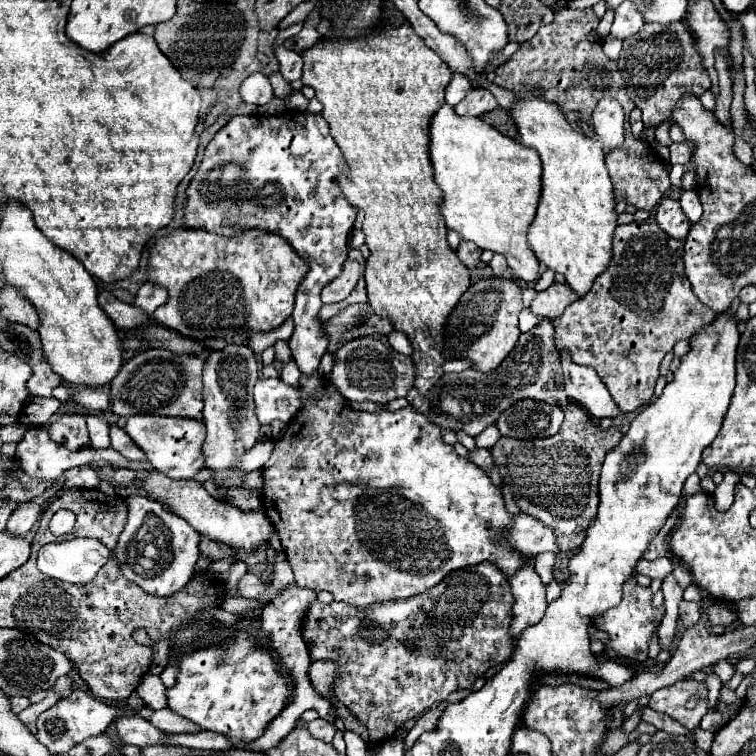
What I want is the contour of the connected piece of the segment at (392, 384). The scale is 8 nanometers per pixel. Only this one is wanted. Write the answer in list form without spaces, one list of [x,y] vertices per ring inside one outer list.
[[[366,335],[344,343],[334,355],[334,369],[330,373],[332,383],[340,389],[340,393],[348,401],[374,401],[388,403],[398,397],[406,397],[406,393],[414,387],[416,367],[412,357],[398,353],[386,335]]]

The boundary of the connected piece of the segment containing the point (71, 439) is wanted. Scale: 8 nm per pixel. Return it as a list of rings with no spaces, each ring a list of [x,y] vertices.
[[[64,413],[54,423],[48,425],[48,435],[52,441],[66,445],[72,451],[88,449],[90,437],[86,431],[86,419],[80,413]]]

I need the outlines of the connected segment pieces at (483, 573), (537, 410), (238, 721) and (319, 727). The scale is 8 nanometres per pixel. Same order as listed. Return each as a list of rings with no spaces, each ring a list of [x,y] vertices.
[[[478,563],[448,573],[438,585],[420,595],[372,605],[370,609],[354,609],[336,601],[330,605],[316,601],[306,613],[304,641],[312,659],[332,659],[340,665],[336,697],[368,727],[368,741],[378,743],[393,735],[406,721],[442,703],[452,691],[470,689],[480,675],[492,667],[502,667],[510,659],[516,643],[510,635],[512,605],[514,597],[504,573],[494,563]]]
[[[522,399],[512,407],[502,411],[496,421],[500,435],[514,439],[532,439],[532,437],[550,437],[558,433],[564,421],[564,413],[558,405],[544,401]]]
[[[236,633],[236,637],[226,643],[212,645],[210,649],[184,655],[178,661],[178,667],[180,667],[180,673],[178,673],[176,685],[166,691],[168,707],[174,713],[198,723],[200,727],[204,727],[208,731],[230,735],[230,739],[234,743],[258,739],[264,733],[266,723],[270,723],[290,701],[288,679],[280,671],[278,663],[274,661],[274,657],[270,653],[260,649],[256,645],[256,641],[246,633]]]
[[[316,719],[316,721],[312,721],[312,723],[306,723],[304,727],[308,729],[308,733],[310,733],[312,737],[316,737],[316,739],[320,739],[320,741],[326,741],[326,743],[332,743],[332,737],[334,737],[334,733],[336,733],[336,729],[334,729],[330,723],[326,723],[324,719]]]

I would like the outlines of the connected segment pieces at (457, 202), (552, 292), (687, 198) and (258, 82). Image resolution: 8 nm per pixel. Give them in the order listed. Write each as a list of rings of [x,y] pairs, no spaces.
[[[444,103],[444,105],[440,107],[440,111],[432,117],[430,129],[428,129],[428,137],[430,137],[430,163],[432,163],[432,169],[434,169],[434,181],[436,181],[436,185],[438,185],[438,187],[442,189],[442,193],[444,193],[444,197],[442,197],[442,201],[440,201],[440,215],[444,217],[446,227],[448,227],[450,231],[456,231],[464,241],[474,241],[480,249],[490,249],[490,251],[494,251],[494,253],[504,255],[506,261],[508,261],[508,267],[516,273],[518,279],[522,279],[522,281],[526,281],[526,283],[534,281],[534,279],[538,277],[538,259],[534,257],[532,249],[530,249],[528,243],[526,243],[526,229],[528,229],[528,225],[530,225],[530,219],[534,219],[536,205],[538,205],[538,197],[540,197],[540,175],[542,175],[542,167],[540,167],[540,157],[538,157],[538,153],[532,151],[532,149],[522,147],[518,141],[514,141],[514,139],[510,139],[510,137],[506,137],[506,135],[500,135],[494,127],[490,127],[488,123],[484,123],[480,117],[460,117],[460,115],[456,115],[454,109],[452,109],[448,103]]]
[[[552,283],[546,291],[538,291],[532,305],[530,305],[530,311],[538,317],[546,317],[546,319],[556,319],[564,313],[564,309],[574,303],[578,297],[578,293],[574,293],[570,289],[568,283],[560,285],[560,283]]]
[[[694,189],[682,193],[682,197],[680,197],[680,207],[682,207],[682,211],[684,211],[684,215],[688,217],[690,223],[700,221],[700,217],[702,217],[702,205],[700,205],[698,193],[696,193]]]
[[[252,73],[248,75],[242,85],[240,85],[240,97],[246,101],[246,103],[254,103],[254,105],[266,105],[272,97],[274,97],[274,91],[272,91],[272,85],[270,85],[270,79],[262,73]]]

